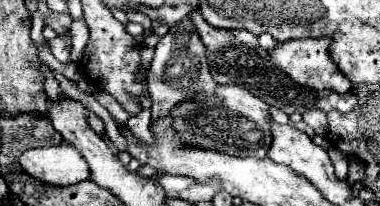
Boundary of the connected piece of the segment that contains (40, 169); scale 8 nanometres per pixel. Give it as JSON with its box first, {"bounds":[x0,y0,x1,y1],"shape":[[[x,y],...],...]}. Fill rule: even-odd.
{"bounds":[19,143,87,187],"shape":[[[67,143],[29,149],[19,157],[19,165],[23,173],[49,185],[65,187],[87,179],[85,159]]]}

